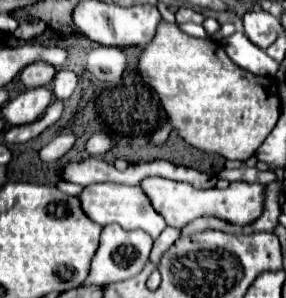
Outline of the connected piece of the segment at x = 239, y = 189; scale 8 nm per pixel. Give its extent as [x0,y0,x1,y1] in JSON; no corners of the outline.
[140,176,264,228]

